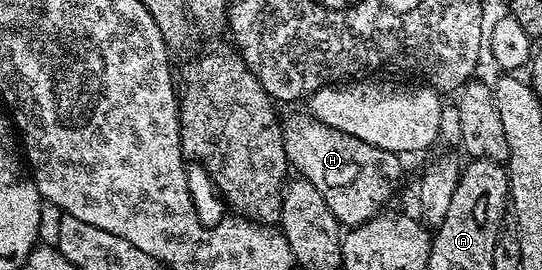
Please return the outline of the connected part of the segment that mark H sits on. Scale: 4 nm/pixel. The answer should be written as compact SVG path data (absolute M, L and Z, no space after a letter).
M309 113L286 119L283 122L282 138L287 164L293 170L295 168L303 180L316 187L316 191L320 192L324 203L327 203L328 209L332 211L333 217L344 227L351 229L377 216L377 213L383 210L381 208L384 203L393 195L394 191L399 189L404 179L403 158L399 154L384 151L380 147L373 147L372 144L365 143L356 136L320 123Z

